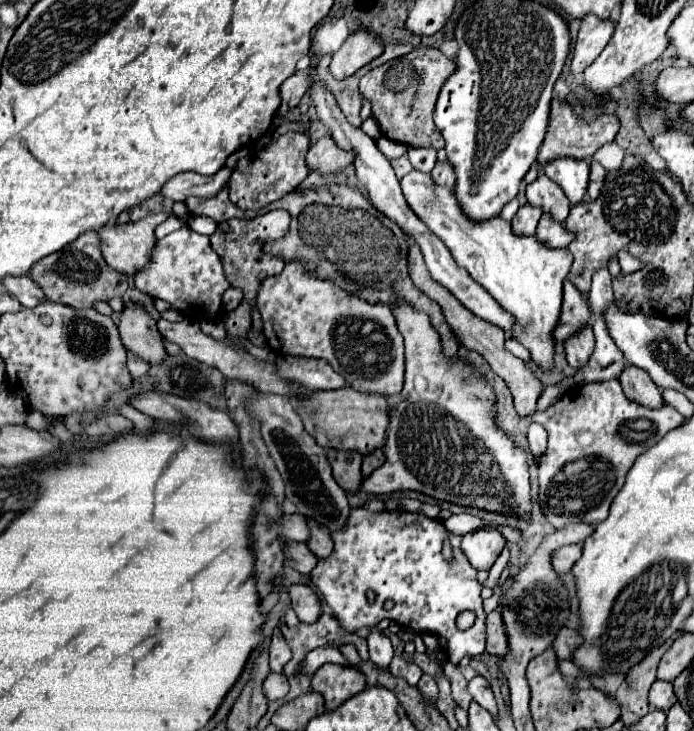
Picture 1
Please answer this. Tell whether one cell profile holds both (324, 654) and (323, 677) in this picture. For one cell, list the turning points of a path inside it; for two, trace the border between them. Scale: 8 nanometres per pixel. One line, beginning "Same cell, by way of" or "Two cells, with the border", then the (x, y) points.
Two cells, with the border (311, 677), (324, 664), (339, 664), (340, 666), (360, 669)

